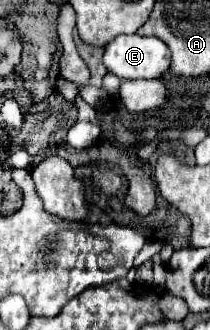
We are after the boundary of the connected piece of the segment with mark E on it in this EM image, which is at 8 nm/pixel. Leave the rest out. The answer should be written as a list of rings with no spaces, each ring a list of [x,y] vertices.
[[[118,36],[104,50],[104,66],[120,80],[154,80],[168,72],[170,50],[154,36]]]

